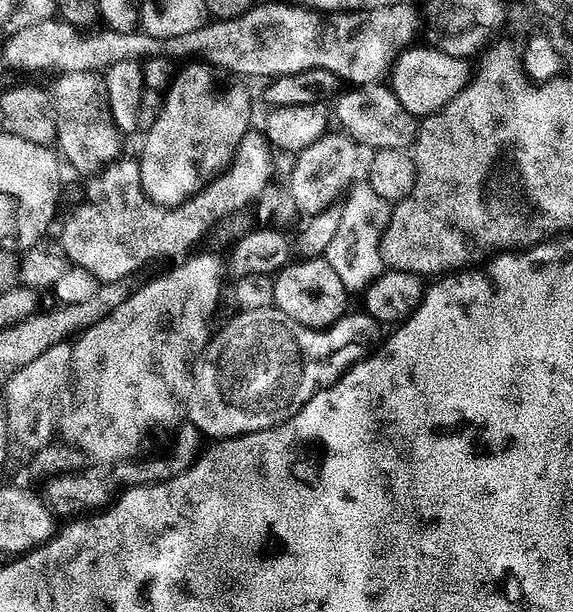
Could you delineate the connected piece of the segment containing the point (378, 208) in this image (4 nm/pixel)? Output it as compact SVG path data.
M356 182L348 189L339 209L342 219L338 221L338 231L324 251L323 259L328 260L330 266L334 266L338 278L342 278L342 286L346 286L349 293L360 294L385 271L380 253L380 239L388 225L393 205L386 198L374 194L367 182Z

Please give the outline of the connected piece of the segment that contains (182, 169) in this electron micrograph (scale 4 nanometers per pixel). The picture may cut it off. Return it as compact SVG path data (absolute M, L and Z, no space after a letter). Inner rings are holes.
M203 62L185 63L177 71L176 79L163 97L163 105L157 120L144 132L144 149L140 152L138 167L140 185L143 186L144 195L148 199L162 208L177 208L179 204L185 204L191 196L202 192L228 167L236 147L250 130L248 119L252 116L252 100L248 97L247 90L240 84L243 83L225 78L212 65Z

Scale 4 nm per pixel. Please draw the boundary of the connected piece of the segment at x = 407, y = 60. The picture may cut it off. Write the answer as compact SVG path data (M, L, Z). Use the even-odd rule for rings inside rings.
M413 46L397 58L390 73L390 87L411 116L423 118L442 110L450 98L457 96L471 80L473 71L473 65L465 57L451 56L435 46Z

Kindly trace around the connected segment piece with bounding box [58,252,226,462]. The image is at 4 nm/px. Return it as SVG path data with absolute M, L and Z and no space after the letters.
M204 252L201 256L189 255L185 264L180 264L177 268L160 276L157 280L149 282L145 288L137 287L130 298L118 306L94 326L81 332L74 344L74 399L71 408L64 415L64 419L59 424L59 435L65 436L69 440L73 449L79 450L96 460L130 460L141 455L140 447L144 444L144 439L151 434L155 428L175 429L186 416L186 397L190 391L190 373L197 363L198 357L203 353L204 347L208 345L210 339L210 328L208 332L208 319L212 316L212 311L216 308L216 303L220 300L220 275L223 277L226 272L225 265L216 256L210 256Z

